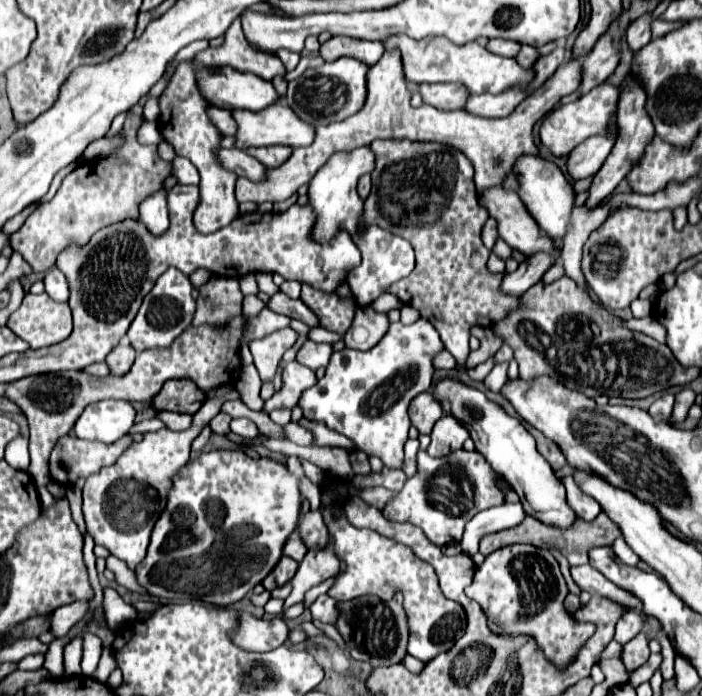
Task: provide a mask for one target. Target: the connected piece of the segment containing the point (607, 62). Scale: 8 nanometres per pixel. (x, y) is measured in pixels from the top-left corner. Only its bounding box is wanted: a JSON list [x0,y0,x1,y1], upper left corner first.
[579,33,619,95]

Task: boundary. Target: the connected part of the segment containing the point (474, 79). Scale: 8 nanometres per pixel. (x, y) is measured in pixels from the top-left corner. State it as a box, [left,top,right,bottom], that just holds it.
[381,35,533,93]

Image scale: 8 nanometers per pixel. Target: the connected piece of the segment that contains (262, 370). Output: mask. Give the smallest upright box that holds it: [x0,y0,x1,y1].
[251,329,299,379]

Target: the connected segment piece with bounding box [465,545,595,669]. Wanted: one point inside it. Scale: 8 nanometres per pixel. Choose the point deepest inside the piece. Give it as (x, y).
(521, 590)

